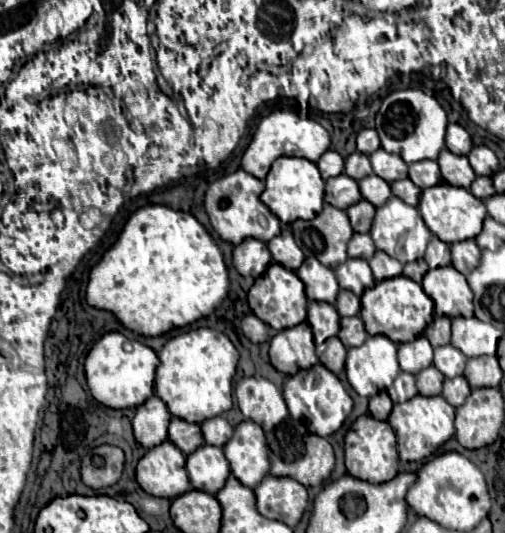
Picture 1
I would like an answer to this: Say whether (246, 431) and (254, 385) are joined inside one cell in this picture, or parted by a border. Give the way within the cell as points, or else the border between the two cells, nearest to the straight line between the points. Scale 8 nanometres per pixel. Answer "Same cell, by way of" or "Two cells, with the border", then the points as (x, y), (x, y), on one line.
Two cells, with the border (245, 419), (252, 420), (253, 422), (255, 422), (255, 424), (259, 424), (259, 426), (261, 426), (261, 428), (263, 428), (263, 430), (267, 432)

